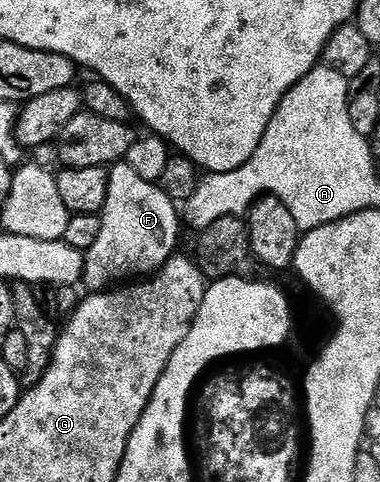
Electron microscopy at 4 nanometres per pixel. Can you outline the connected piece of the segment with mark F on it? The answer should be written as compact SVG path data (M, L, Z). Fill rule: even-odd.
M125 160L114 163L109 167L109 171L108 200L101 212L100 237L97 238L96 244L92 244L90 250L85 251L86 271L82 277L85 285L94 286L90 288L98 292L105 291L111 284L138 280L161 270L167 260L175 257L177 250L174 249L178 246L178 226L180 227L179 207L162 191L159 183L141 178Z

